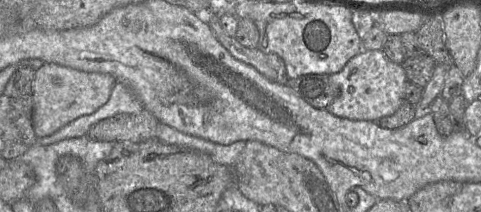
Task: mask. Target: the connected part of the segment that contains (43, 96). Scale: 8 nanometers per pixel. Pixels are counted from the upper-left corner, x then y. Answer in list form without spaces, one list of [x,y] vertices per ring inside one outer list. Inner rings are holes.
[[[44,63],[35,71],[32,84],[32,123],[37,138],[49,136],[76,118],[104,105],[117,80],[110,74],[85,72],[55,63]]]

